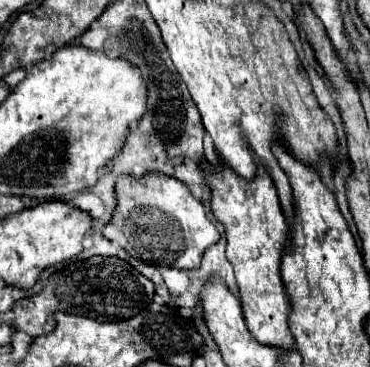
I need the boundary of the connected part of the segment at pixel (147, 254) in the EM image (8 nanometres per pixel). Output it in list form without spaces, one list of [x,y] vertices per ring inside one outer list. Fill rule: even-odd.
[[[146,173],[140,179],[120,177],[116,195],[116,211],[110,223],[102,229],[102,235],[126,249],[132,257],[140,257],[150,265],[186,271],[198,269],[204,251],[220,241],[220,233],[208,219],[204,205],[196,201],[190,189],[174,177],[162,173]],[[150,215],[156,215],[158,223],[150,223]]]

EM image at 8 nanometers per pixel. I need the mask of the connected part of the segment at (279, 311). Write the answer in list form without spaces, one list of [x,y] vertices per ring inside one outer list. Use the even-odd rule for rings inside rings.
[[[222,163],[220,171],[212,171],[210,175],[212,187],[212,209],[214,215],[226,227],[226,255],[234,267],[236,281],[240,287],[242,311],[246,315],[246,325],[250,333],[264,345],[280,347],[280,349],[296,349],[296,339],[290,331],[288,317],[292,313],[290,297],[286,295],[286,287],[280,275],[282,255],[288,247],[288,225],[282,215],[282,207],[278,201],[276,187],[272,179],[258,167],[258,175],[254,183],[246,183],[238,179],[226,163]]]

